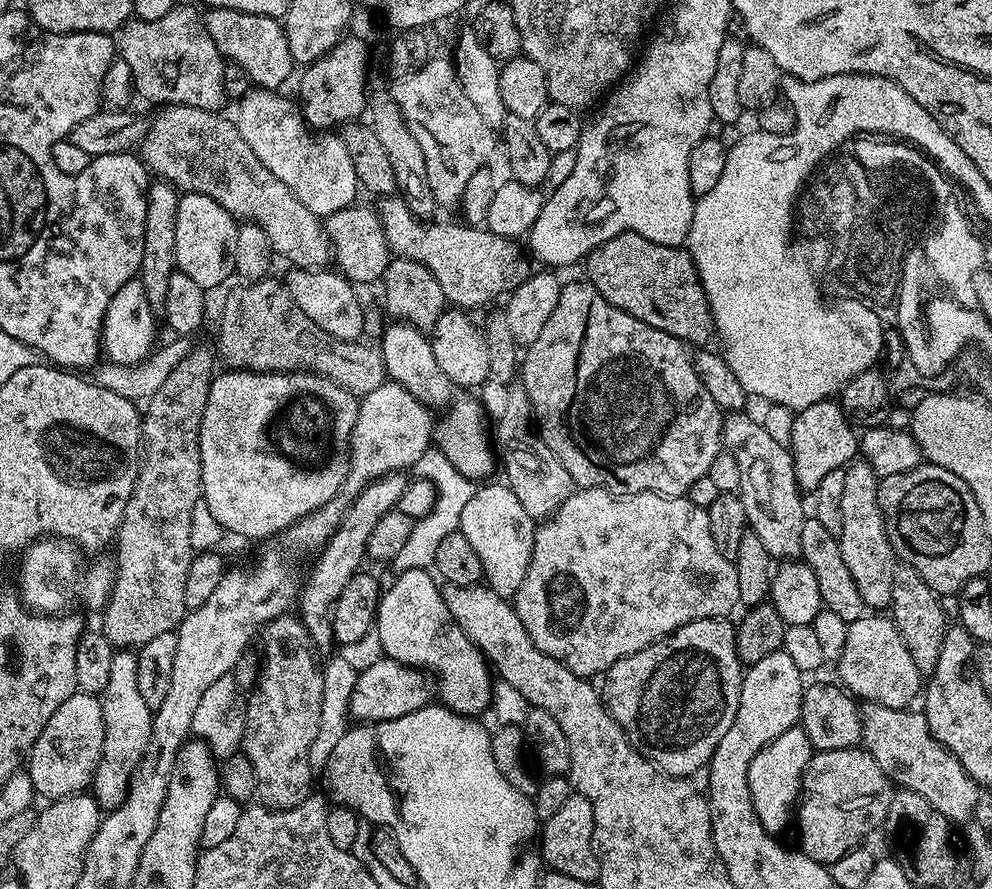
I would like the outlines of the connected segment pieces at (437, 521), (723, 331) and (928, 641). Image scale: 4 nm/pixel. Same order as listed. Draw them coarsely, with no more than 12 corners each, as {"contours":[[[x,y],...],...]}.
{"contours":[[[434,446],[413,464],[435,486],[429,512],[390,561],[398,574],[435,565],[475,483]],[[784,76],[795,131],[752,130],[686,247],[749,397],[793,410],[868,368],[790,258],[792,196],[856,128],[903,135],[884,76]],[[897,563],[890,619],[921,674],[950,627],[941,597]]]}

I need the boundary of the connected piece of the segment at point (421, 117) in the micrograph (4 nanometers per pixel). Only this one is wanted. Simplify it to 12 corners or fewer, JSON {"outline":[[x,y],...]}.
{"outline":[[451,59],[390,95],[422,146],[437,205],[459,205],[497,133]]}

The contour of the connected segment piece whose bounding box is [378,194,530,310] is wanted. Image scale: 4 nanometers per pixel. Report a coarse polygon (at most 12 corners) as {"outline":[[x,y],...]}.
{"outline":[[378,211],[389,253],[422,262],[461,310],[530,274],[521,245],[463,222]]}

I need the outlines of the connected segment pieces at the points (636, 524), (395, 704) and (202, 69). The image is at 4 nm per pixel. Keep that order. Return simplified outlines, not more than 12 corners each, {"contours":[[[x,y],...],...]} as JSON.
{"contours":[[[574,491],[516,613],[599,677],[739,604],[707,508]],[[382,658],[355,679],[356,722],[402,718],[434,700],[421,669]],[[199,11],[129,19],[118,56],[156,106],[220,112],[226,61]]]}

